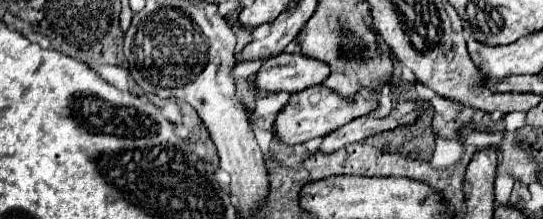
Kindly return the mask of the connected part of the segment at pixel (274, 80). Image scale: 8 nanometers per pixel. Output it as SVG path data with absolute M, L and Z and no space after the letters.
M279 53L269 57L255 73L255 87L265 93L295 93L321 85L329 77L329 67L301 53Z

